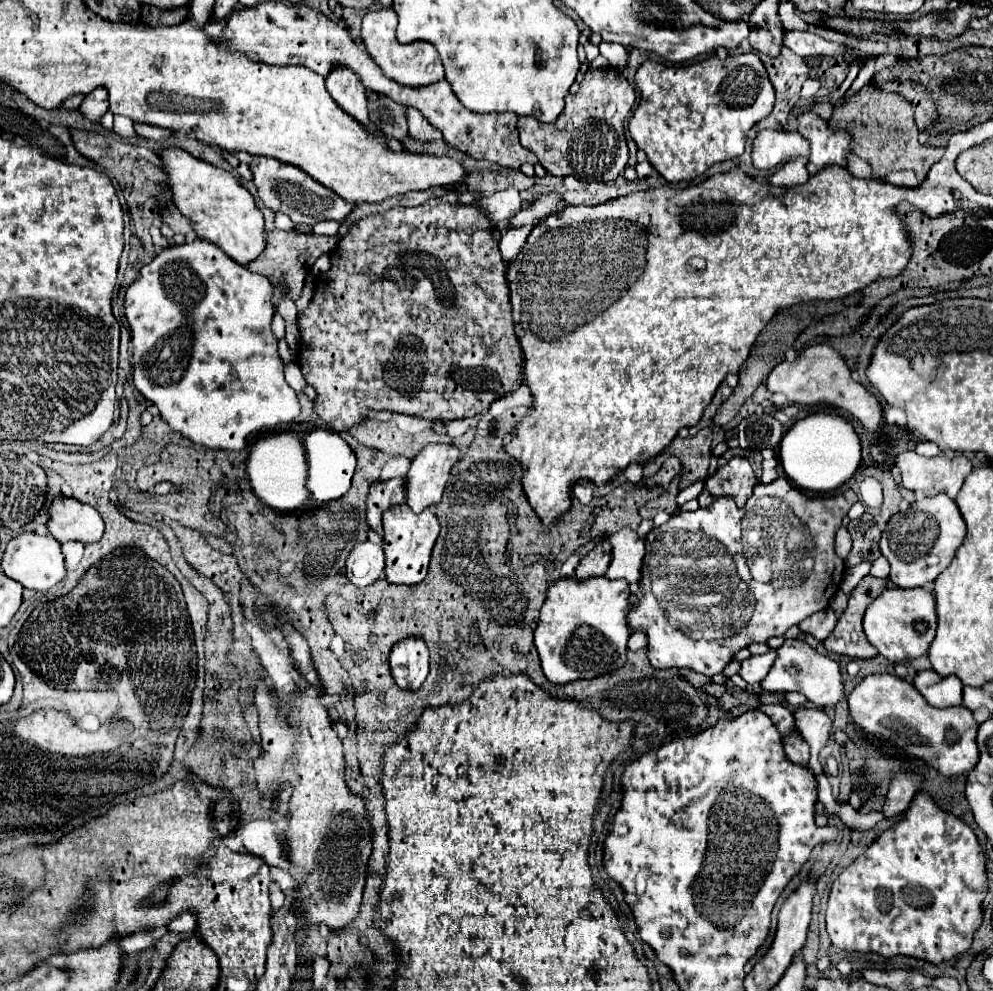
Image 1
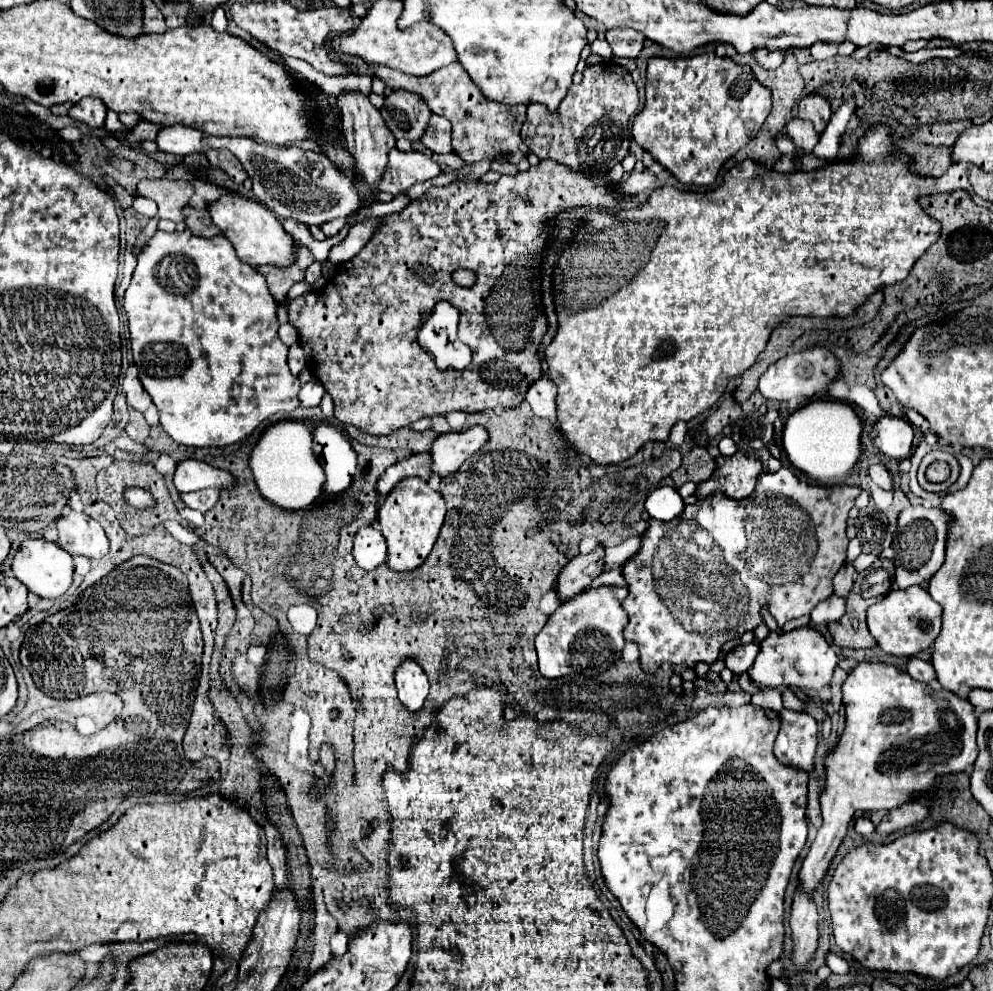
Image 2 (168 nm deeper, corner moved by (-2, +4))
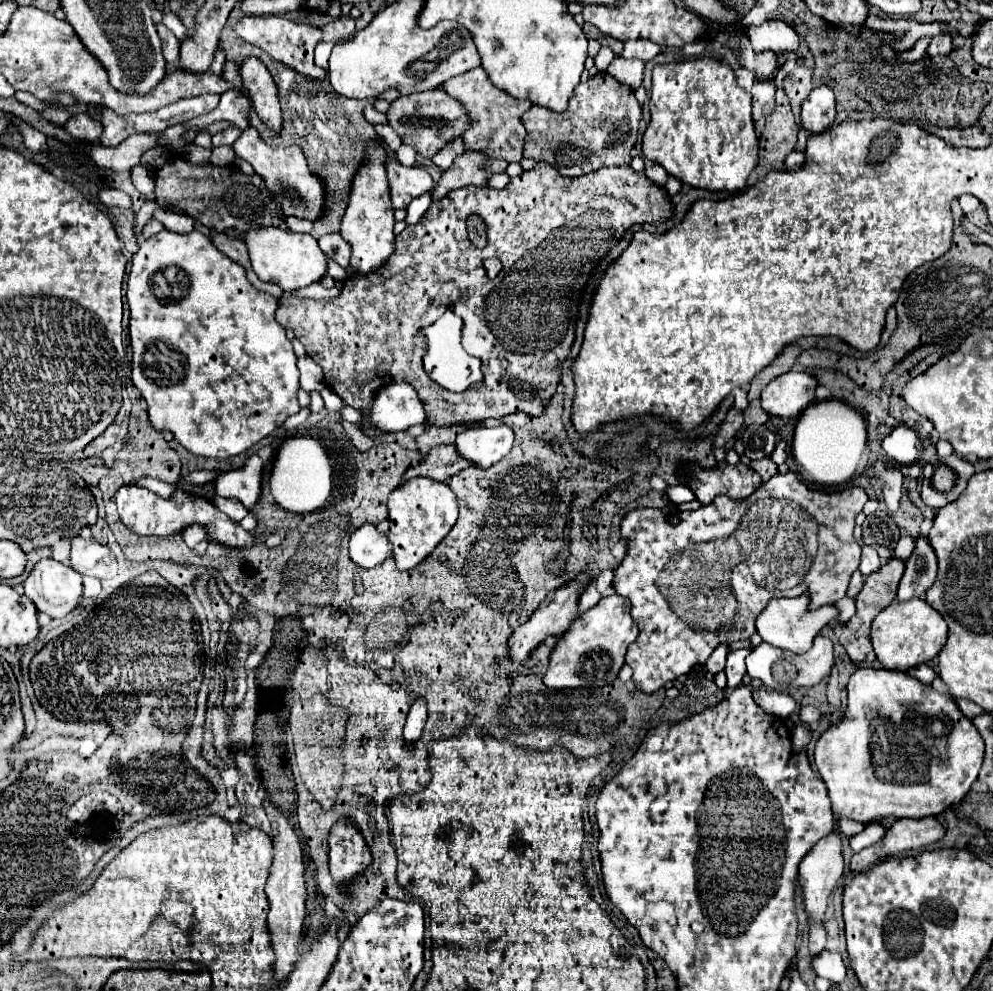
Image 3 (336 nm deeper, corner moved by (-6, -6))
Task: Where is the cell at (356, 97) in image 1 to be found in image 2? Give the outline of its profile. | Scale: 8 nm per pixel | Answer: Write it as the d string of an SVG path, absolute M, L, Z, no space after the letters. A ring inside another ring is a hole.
M345 93L337 97L337 105L343 115L343 133L345 133L345 149L355 159L355 169L359 173L359 181L355 181L357 195L361 199L361 207L369 207L373 203L373 197L379 193L377 183L383 177L383 171L387 167L387 153L395 147L395 137L385 127L385 121L381 113L369 103L369 99L361 93Z

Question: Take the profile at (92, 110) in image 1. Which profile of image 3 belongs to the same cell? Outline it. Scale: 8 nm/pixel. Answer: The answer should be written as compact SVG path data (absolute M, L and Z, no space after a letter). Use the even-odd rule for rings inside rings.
M77 115L71 117L65 123L65 131L69 131L73 137L77 139L87 139L87 141L99 141L103 129L101 129L101 121L91 119L89 115Z

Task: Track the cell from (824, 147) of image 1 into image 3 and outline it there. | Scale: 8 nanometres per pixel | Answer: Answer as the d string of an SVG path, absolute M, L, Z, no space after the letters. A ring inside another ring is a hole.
M827 85L809 93L801 107L801 125L809 133L823 133L835 119L835 95Z

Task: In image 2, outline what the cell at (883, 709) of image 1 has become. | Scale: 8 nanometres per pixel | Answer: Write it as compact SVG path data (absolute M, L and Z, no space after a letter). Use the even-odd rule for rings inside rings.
M857 663L843 683L843 705L845 729L823 761L825 785L819 797L823 827L799 873L807 893L821 883L855 811L901 807L917 793L927 793L937 775L963 773L977 759L973 705L951 691L935 691L889 663Z

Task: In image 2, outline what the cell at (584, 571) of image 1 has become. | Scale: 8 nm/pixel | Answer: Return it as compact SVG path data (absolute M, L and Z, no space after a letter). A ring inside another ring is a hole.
M597 545L589 555L573 557L561 569L557 583L553 585L553 589L559 595L559 601L569 601L575 595L587 591L591 587L591 581L601 575L603 559L605 559L605 549L601 545Z

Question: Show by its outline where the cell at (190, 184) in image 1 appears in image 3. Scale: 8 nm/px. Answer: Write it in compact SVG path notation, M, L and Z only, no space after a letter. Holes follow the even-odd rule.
M265 227L251 229L245 233L245 245L249 251L249 261L255 275L261 281L269 281L279 285L283 291L295 291L299 287L307 287L319 281L327 273L327 261L323 251L317 245L317 239L303 233L293 233L281 227Z

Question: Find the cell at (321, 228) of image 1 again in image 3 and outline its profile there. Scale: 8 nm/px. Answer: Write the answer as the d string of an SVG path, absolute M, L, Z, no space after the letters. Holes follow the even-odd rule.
M339 233L321 237L321 239L319 239L319 247L321 247L323 253L327 253L329 257L333 257L341 267L347 267L347 265L349 265L351 249L349 249L349 243L347 243Z

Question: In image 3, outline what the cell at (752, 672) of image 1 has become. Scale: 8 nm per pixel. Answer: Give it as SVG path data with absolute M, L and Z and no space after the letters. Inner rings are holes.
M739 649L727 657L727 667L725 667L727 687L733 689L733 687L741 685L741 679L745 675L745 657L749 655L749 651L751 649Z

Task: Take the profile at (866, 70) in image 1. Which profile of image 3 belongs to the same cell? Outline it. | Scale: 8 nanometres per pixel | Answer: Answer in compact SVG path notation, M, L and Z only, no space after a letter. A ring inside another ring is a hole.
M937 35L933 37L927 47L927 55L933 57L936 55L949 55L953 49L953 41L951 37L945 37L945 35Z

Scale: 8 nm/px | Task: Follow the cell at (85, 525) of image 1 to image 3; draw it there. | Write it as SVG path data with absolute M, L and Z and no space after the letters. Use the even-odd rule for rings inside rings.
M81 535L71 539L71 563L81 575L97 579L113 579L117 575L115 555L95 539L83 539Z

